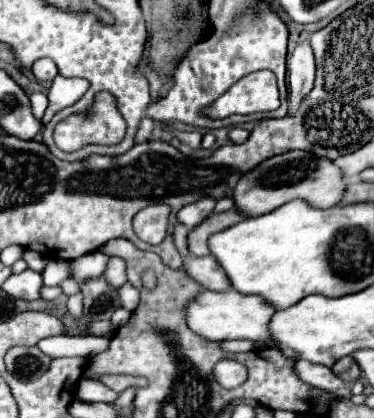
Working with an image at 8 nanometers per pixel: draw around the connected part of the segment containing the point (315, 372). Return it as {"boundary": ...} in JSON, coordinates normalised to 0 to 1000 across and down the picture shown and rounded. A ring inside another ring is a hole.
{"boundary":[[[797,861],[786,871],[786,885],[807,904],[807,914],[829,919],[834,928],[872,933],[872,938],[893,943],[898,952],[936,952],[941,947],[930,919],[920,919],[904,900],[893,900],[893,890],[872,876],[850,876],[850,871],[834,871],[818,861]]]}

